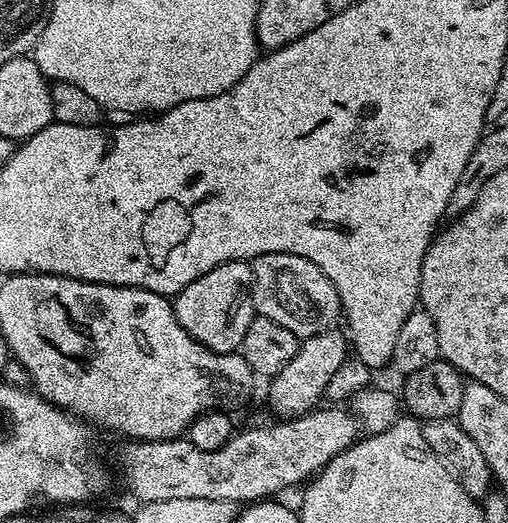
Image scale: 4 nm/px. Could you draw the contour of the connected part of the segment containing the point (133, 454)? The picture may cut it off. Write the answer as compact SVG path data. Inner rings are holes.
M319 406L303 416L274 423L278 424L270 424L267 428L250 428L247 432L235 431L234 437L220 446L220 450L200 450L200 446L192 446L189 438L126 442L118 452L118 472L127 490L135 496L135 501L143 504L168 502L168 498L212 498L242 506L247 502L277 497L277 492L309 481L321 472L329 460L339 456L344 449L351 448L360 436L360 424L353 411L346 409L345 412L342 408Z

